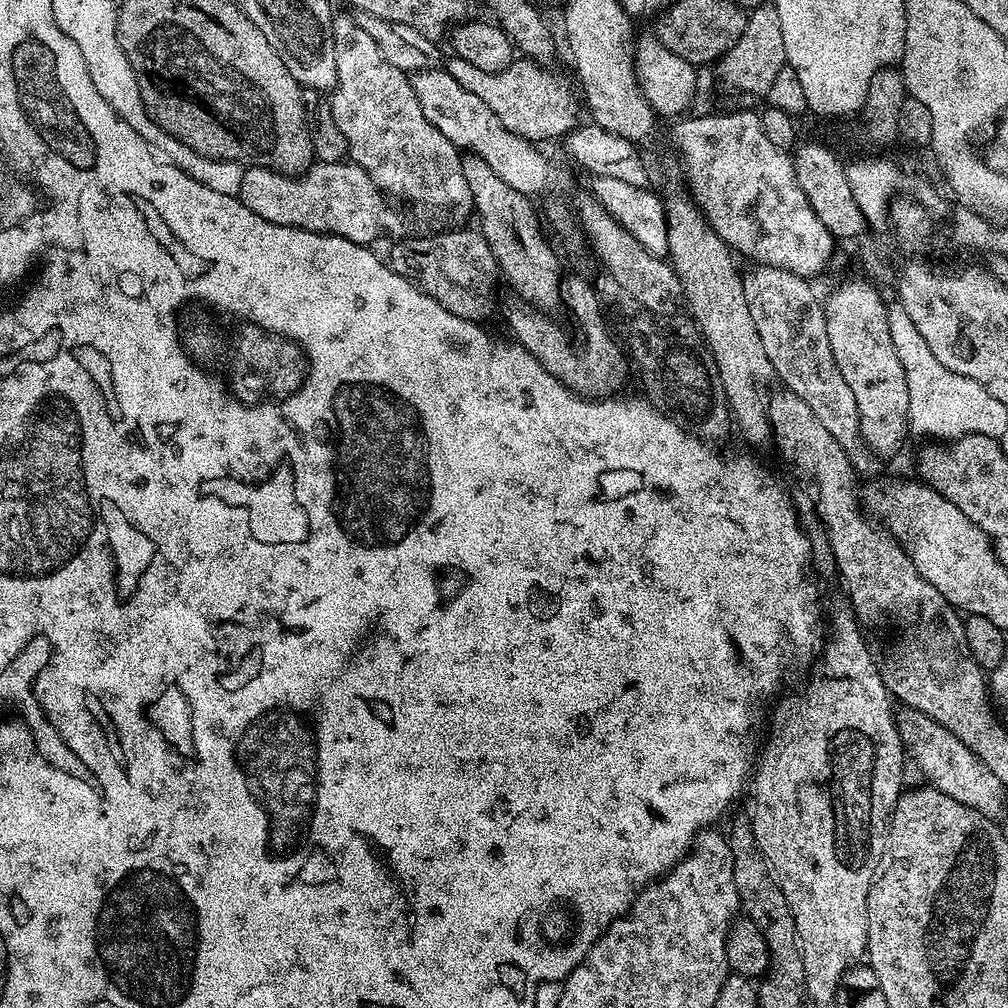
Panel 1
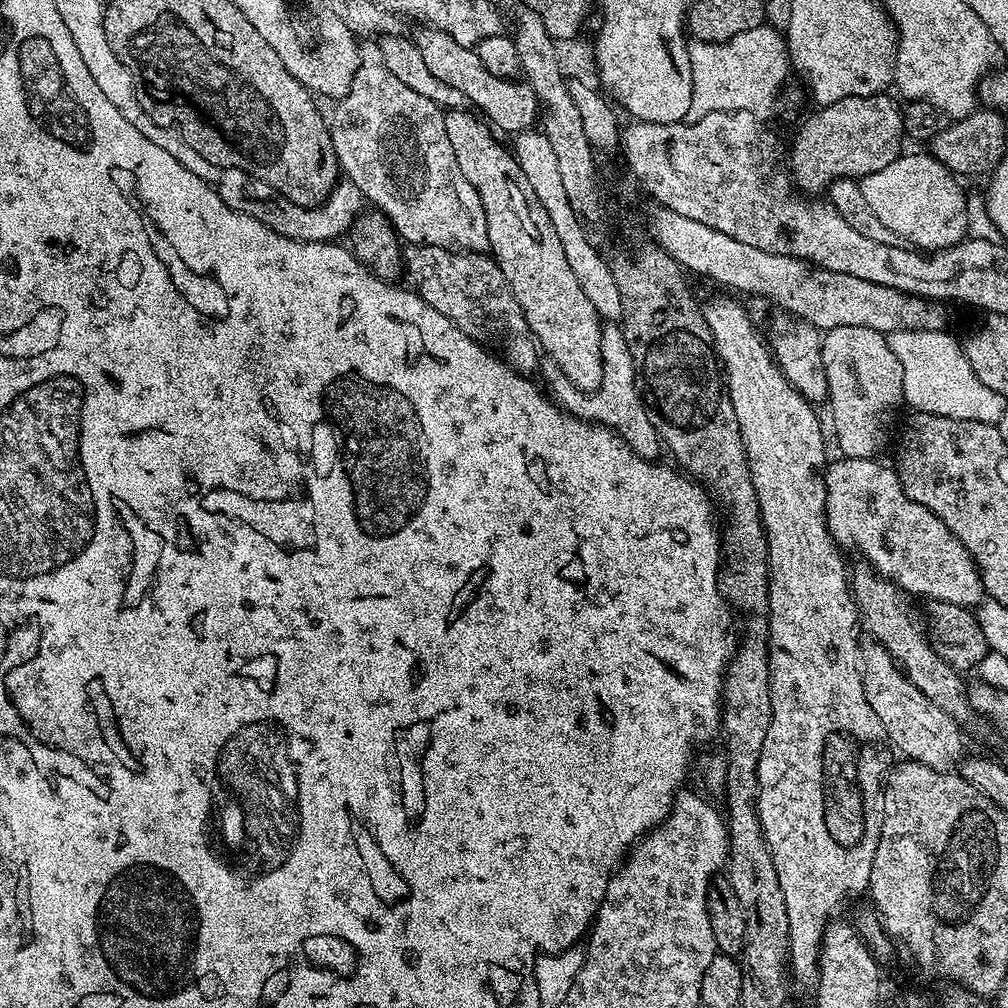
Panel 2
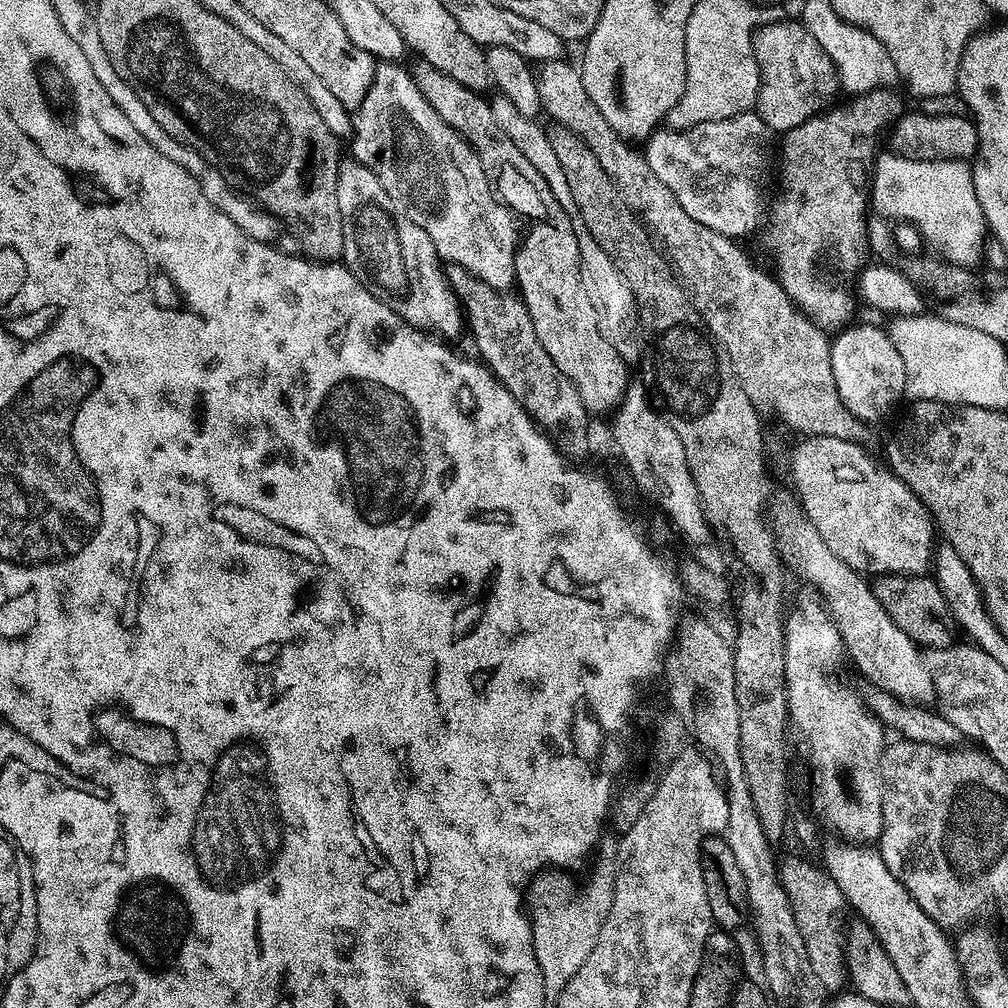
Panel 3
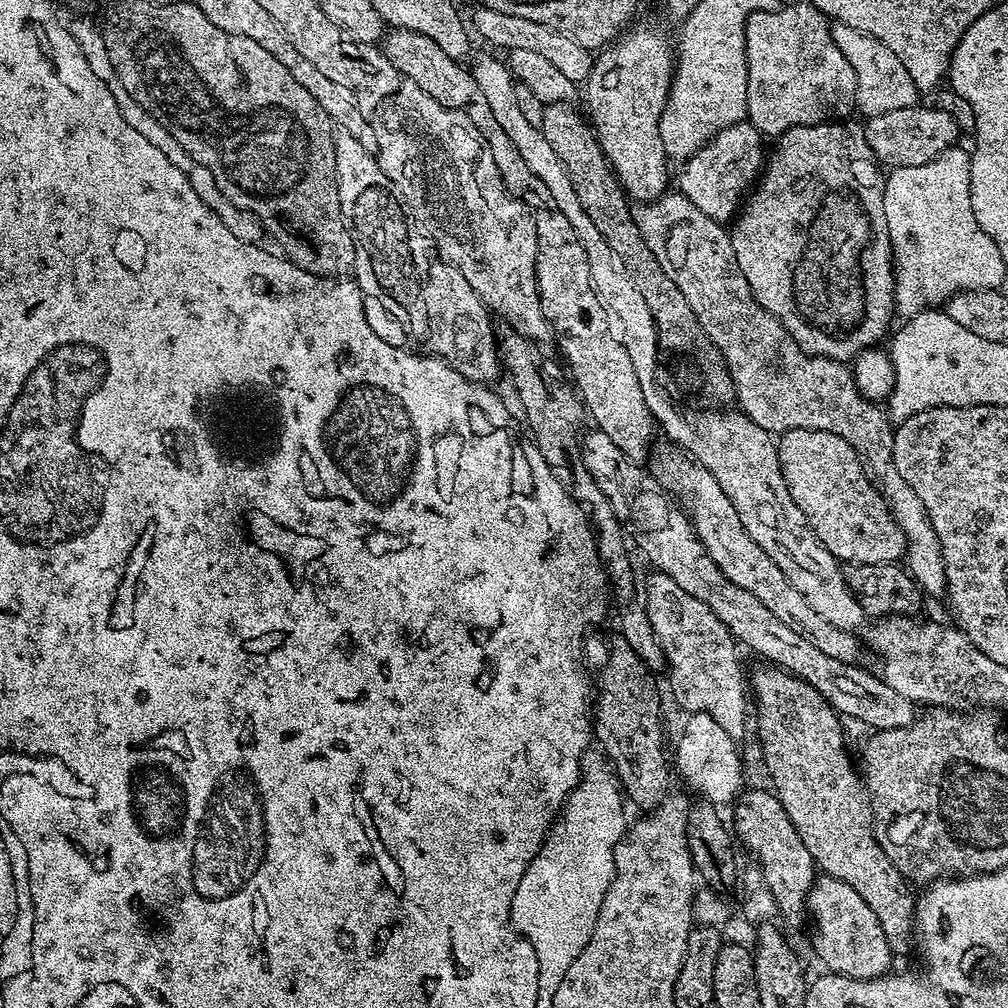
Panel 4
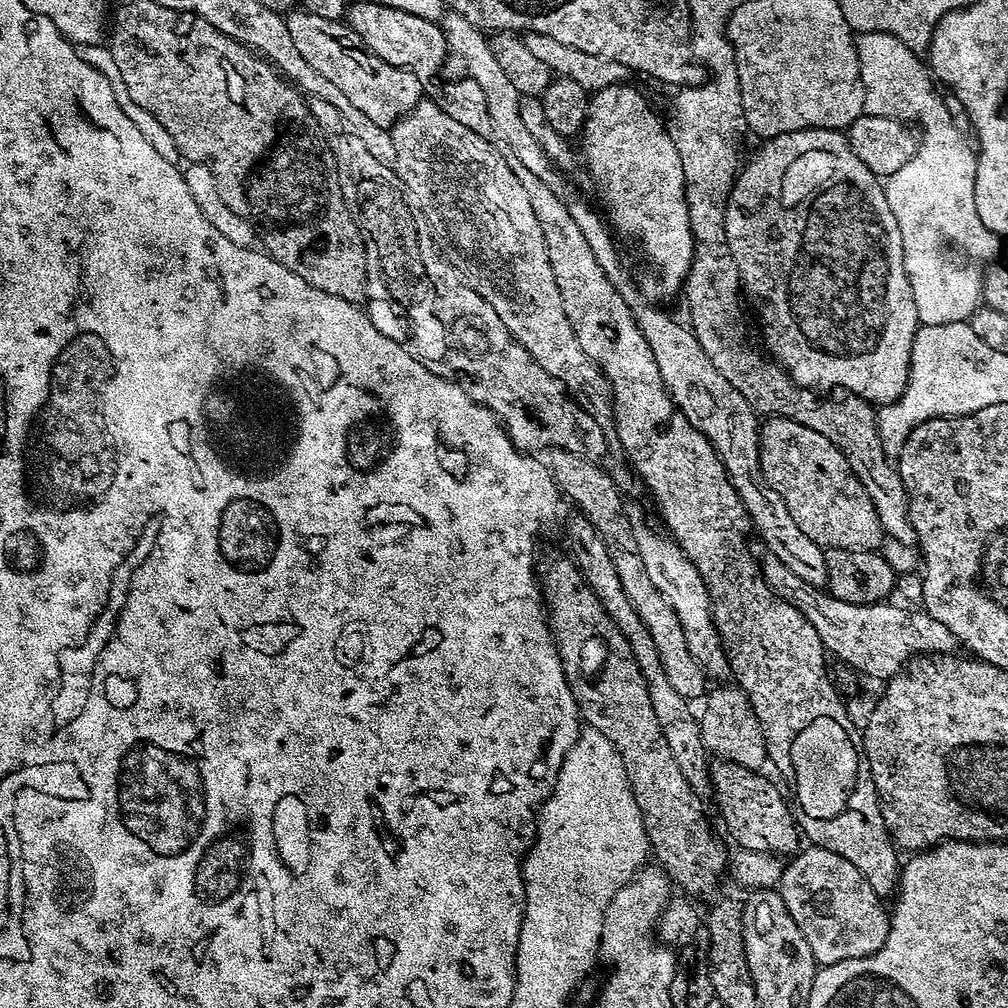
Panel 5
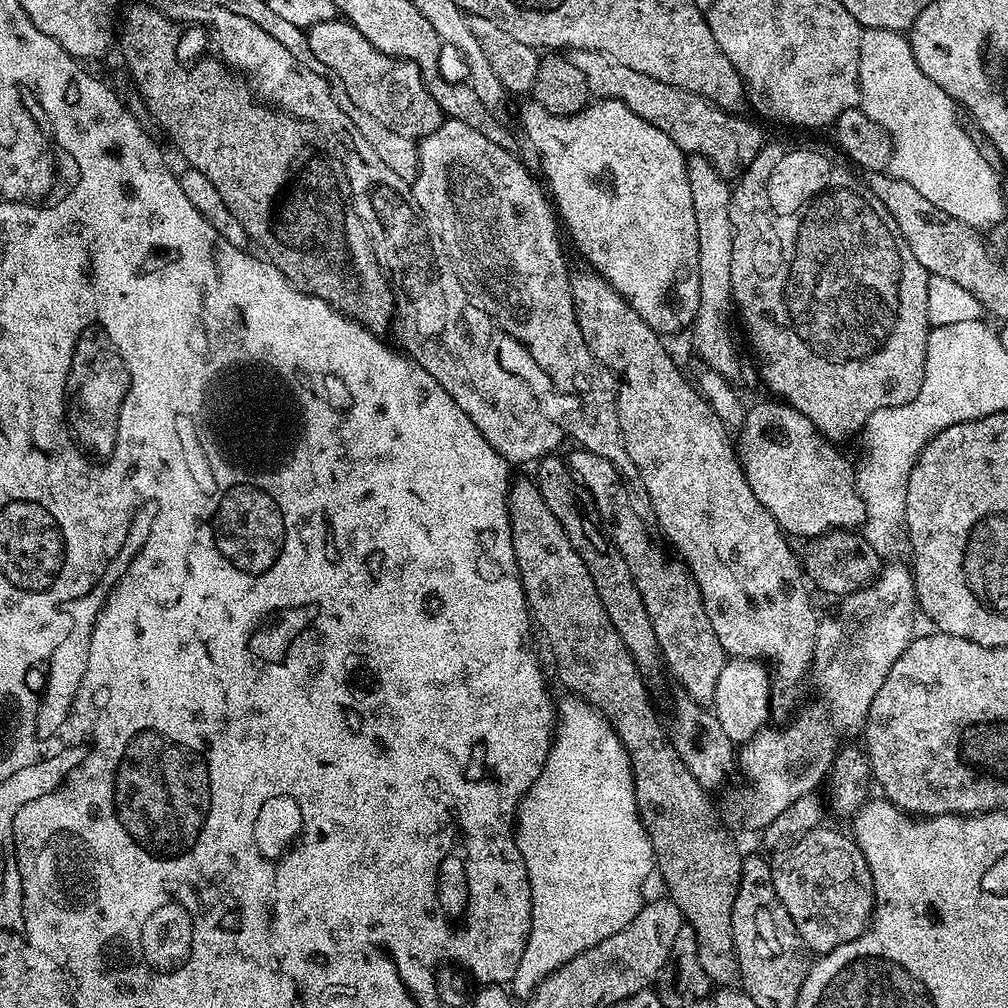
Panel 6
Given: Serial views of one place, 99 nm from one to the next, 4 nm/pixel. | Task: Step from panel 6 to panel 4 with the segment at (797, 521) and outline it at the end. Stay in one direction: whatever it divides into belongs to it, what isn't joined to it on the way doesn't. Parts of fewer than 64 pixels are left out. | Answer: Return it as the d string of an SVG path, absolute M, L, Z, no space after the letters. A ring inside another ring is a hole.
M790 430L783 433L779 437L778 447L780 450L780 469L784 475L786 486L790 490L790 498L794 498L794 502L798 502L798 510L802 510L802 514L806 514L806 522L814 530L816 537L822 542L822 546L826 546L826 550L830 550L830 554L834 554L837 560L845 565L849 564L895 564L905 559L908 550L908 539L904 534L898 522L892 516L892 511L888 508L888 504L882 498L882 494L870 482L870 478L866 478L864 468L860 464L860 459L856 456L856 451L850 446L850 442L846 442L846 438L842 438L838 434L830 434L822 430Z

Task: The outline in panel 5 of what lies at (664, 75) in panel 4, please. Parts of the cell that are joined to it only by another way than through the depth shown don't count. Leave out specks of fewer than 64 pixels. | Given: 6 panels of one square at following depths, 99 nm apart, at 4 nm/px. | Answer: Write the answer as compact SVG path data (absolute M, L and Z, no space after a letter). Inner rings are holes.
M628 82L611 84L589 99L588 117L582 129L584 164L596 183L596 192L600 195L605 210L608 211L607 223L617 233L620 231L622 235L629 236L640 247L641 254L648 259L648 264L652 267L652 280L648 276L638 280L641 297L651 297L648 295L652 292L652 284L660 296L679 297L694 255L690 214L688 204L684 200L682 158L678 158L678 150L674 150L674 142L670 138L665 121L656 117L656 112L648 105L647 98L630 85Z

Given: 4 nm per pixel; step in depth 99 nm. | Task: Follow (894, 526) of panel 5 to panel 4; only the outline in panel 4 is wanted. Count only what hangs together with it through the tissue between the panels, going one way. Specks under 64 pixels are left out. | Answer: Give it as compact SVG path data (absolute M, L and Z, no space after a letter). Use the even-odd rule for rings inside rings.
M679 190L665 191L657 200L633 203L632 217L638 230L642 230L642 238L646 238L650 250L654 250L654 258L658 258L658 266L662 266L662 270L670 274L678 290L682 290L682 298L690 302L690 310L694 310L694 318L698 318L710 342L718 346L730 370L730 378L734 382L735 403L739 411L745 412L751 420L758 422L762 430L773 434L783 434L801 428L822 430L846 438L846 442L850 442L850 446L856 451L866 478L870 478L872 485L882 494L904 537L908 539L907 572L925 597L943 597L948 591L948 583L942 558L942 542L938 542L938 534L934 534L934 526L930 523L930 514L926 514L926 506L922 506L918 494L910 490L906 478L902 478L898 466L894 466L892 461L894 424L887 411L877 401L868 400L860 394L847 363L826 360L823 356L811 356L808 352L802 351L798 342L790 338L782 322L778 322L774 314L770 314L756 301L738 266L729 229L721 221L702 214L702 210L698 210L698 206L694 206L694 202L690 202L690 198L686 198Z

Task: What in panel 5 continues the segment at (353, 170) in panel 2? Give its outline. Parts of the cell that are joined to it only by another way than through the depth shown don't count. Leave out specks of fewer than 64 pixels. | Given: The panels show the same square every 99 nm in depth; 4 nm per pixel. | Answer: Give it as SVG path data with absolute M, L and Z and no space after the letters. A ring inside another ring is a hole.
M421 99L414 110L407 112L401 120L396 121L392 125L390 131L392 133L392 141L394 142L394 154L396 155L394 165L396 172L400 175L400 181L404 183L405 193L410 197L415 211L419 213L426 227L432 232L432 238L435 240L436 247L442 253L444 259L459 272L460 277L486 303L494 306L494 314L498 314L498 318L502 318L502 322L512 338L517 340L530 353L532 360L538 362L538 366L542 366L542 370L546 370L546 374L550 374L556 379L557 384L567 389L571 399L578 405L579 411L595 427L600 428L604 432L604 439L608 441L609 453L619 453L620 439L616 433L616 419L612 416L612 387L610 382L604 377L604 371L588 357L586 350L582 350L582 346L578 346L578 338L570 326L570 318L566 318L566 310L562 307L562 294L558 294L558 282L554 282L554 270L550 270L550 254L546 250L546 238L542 236L542 226L538 226L538 218L534 214L534 206L530 206L530 194L526 194L526 186L522 186L522 182L518 182L514 170L510 170L510 166L506 166L502 154L493 144L486 138L474 134L474 130L462 126L462 122L454 122L454 118L450 118L450 114L446 114L436 105L435 99Z

